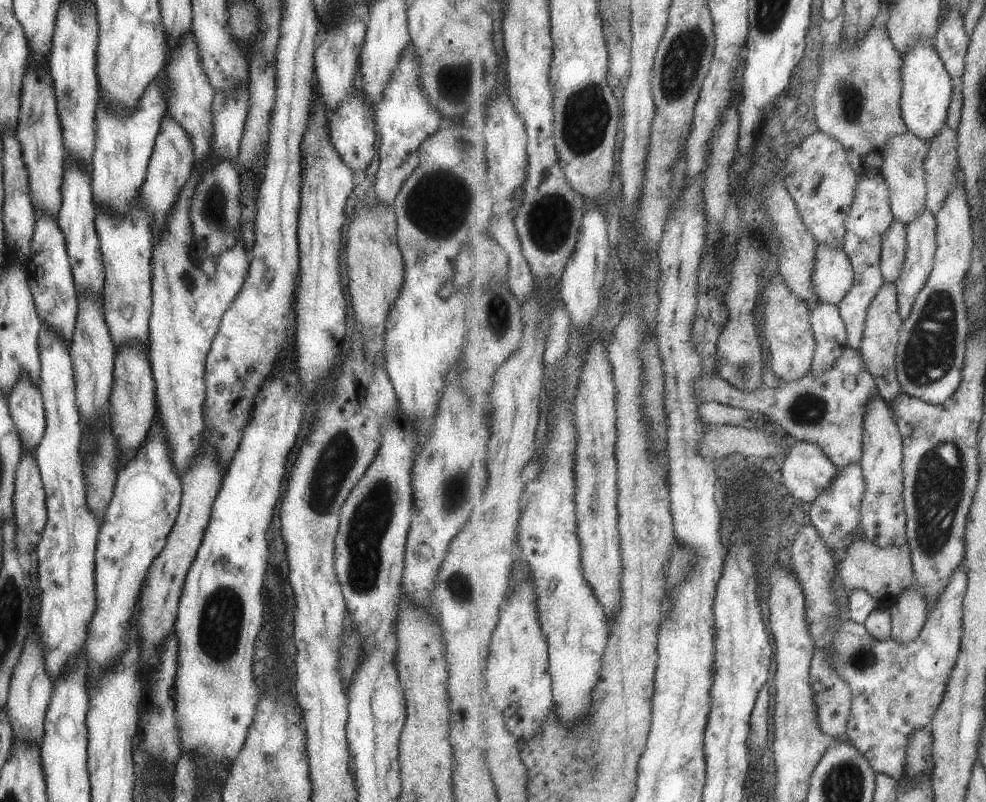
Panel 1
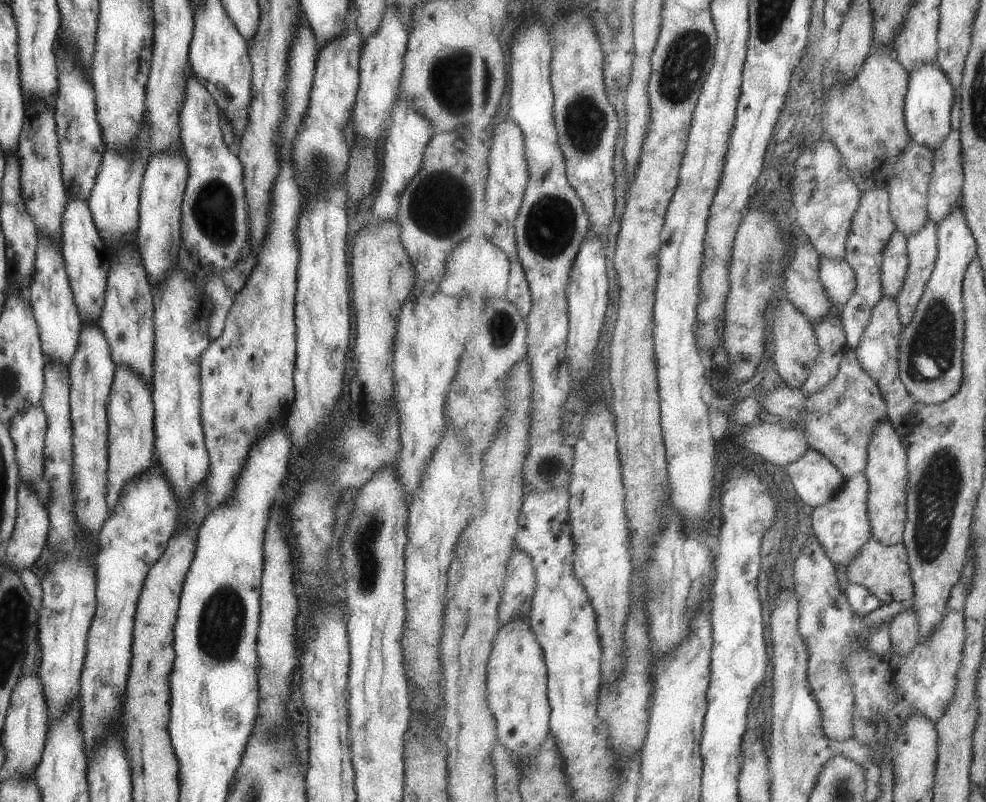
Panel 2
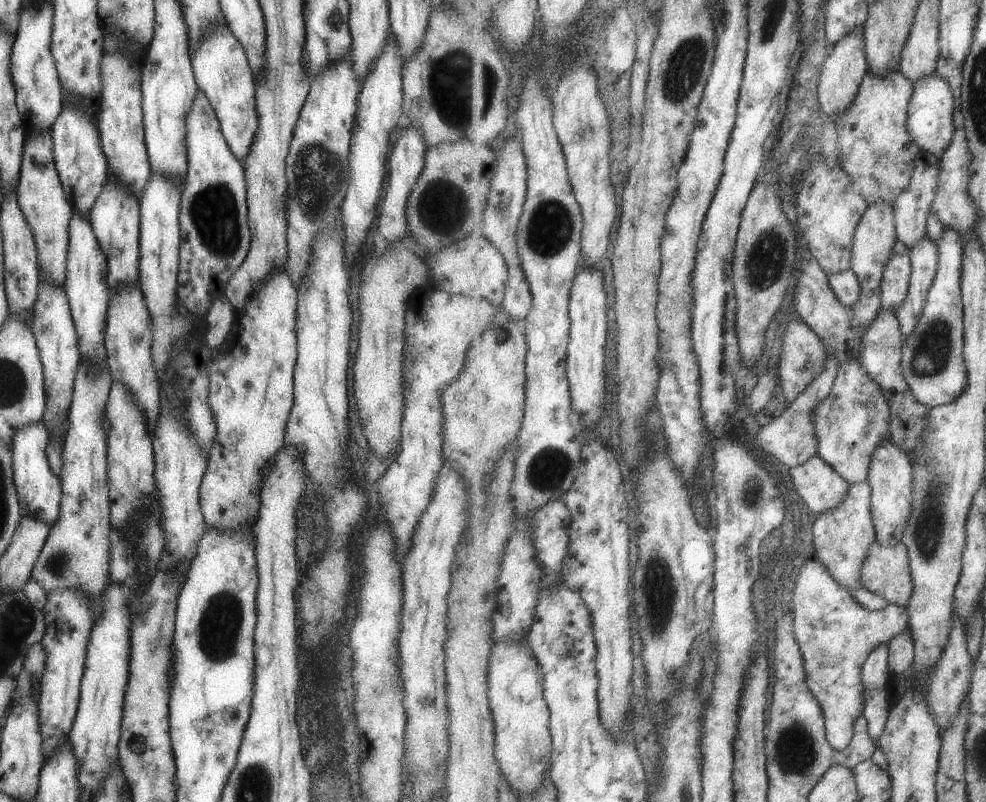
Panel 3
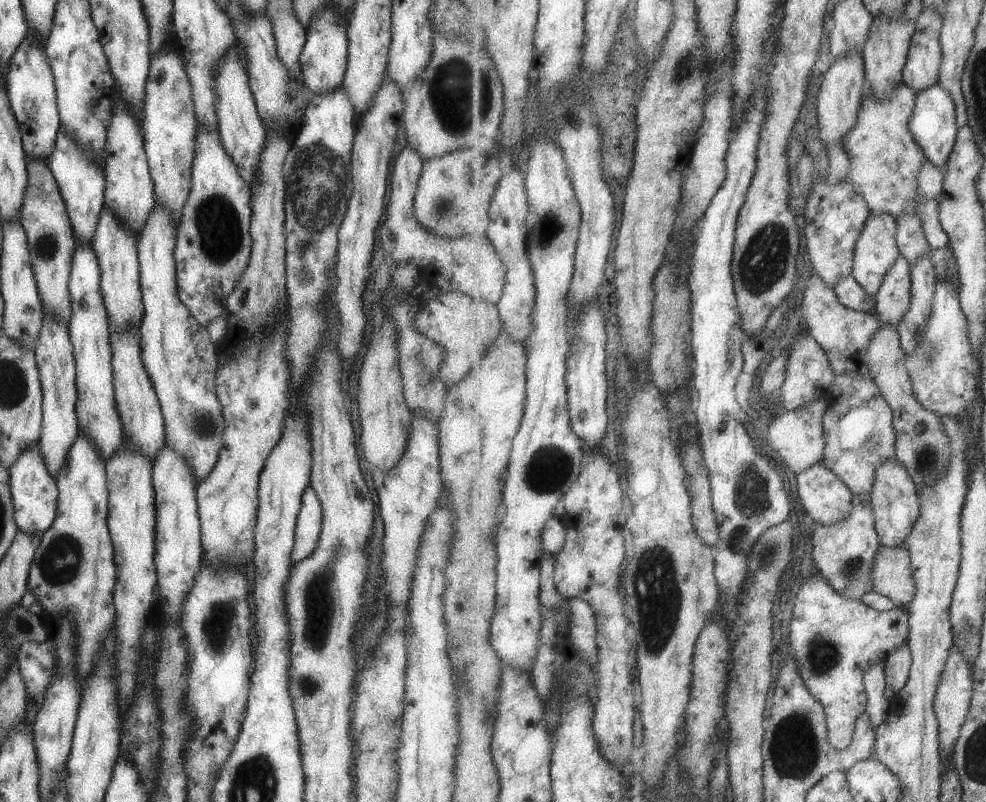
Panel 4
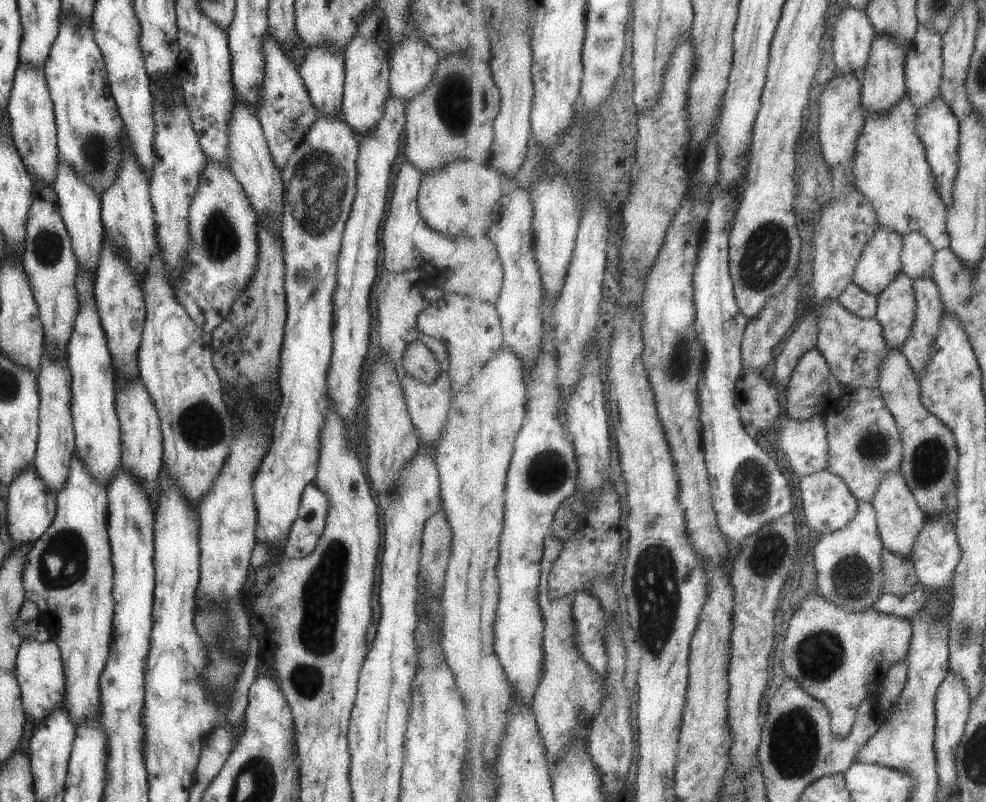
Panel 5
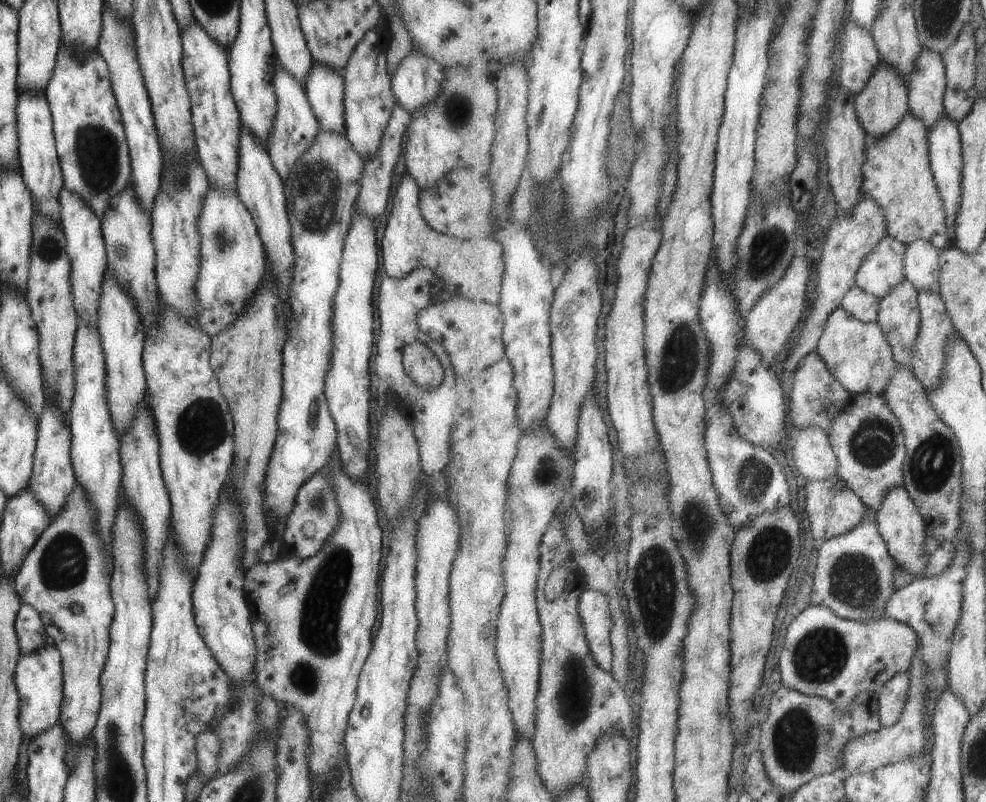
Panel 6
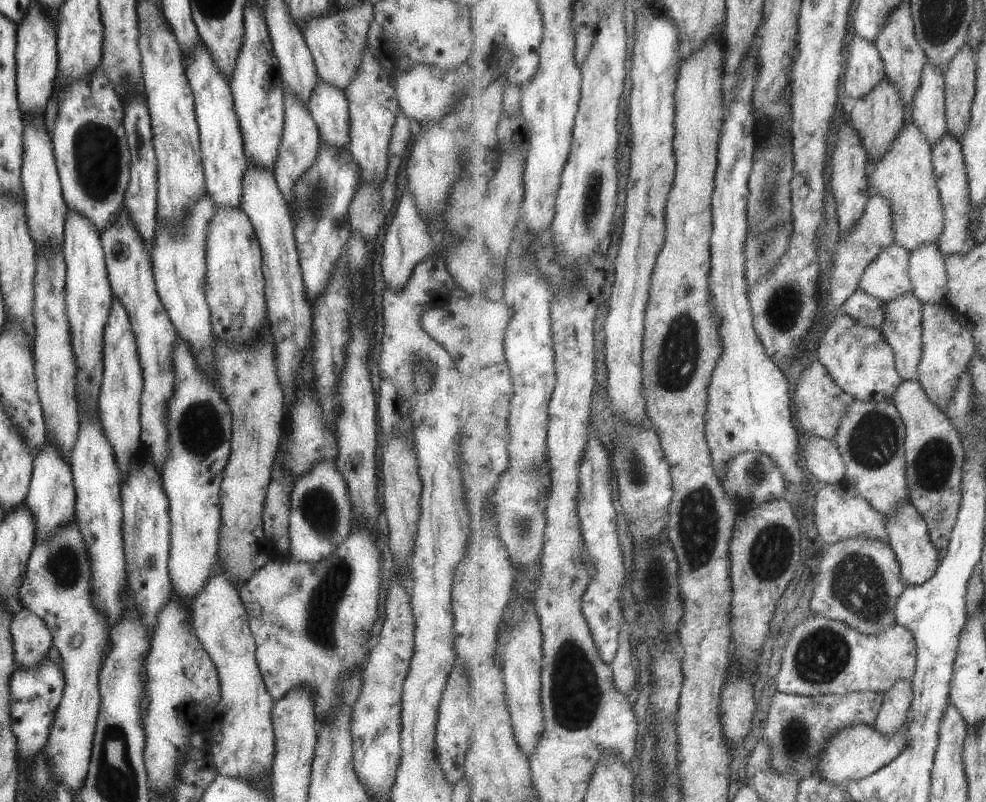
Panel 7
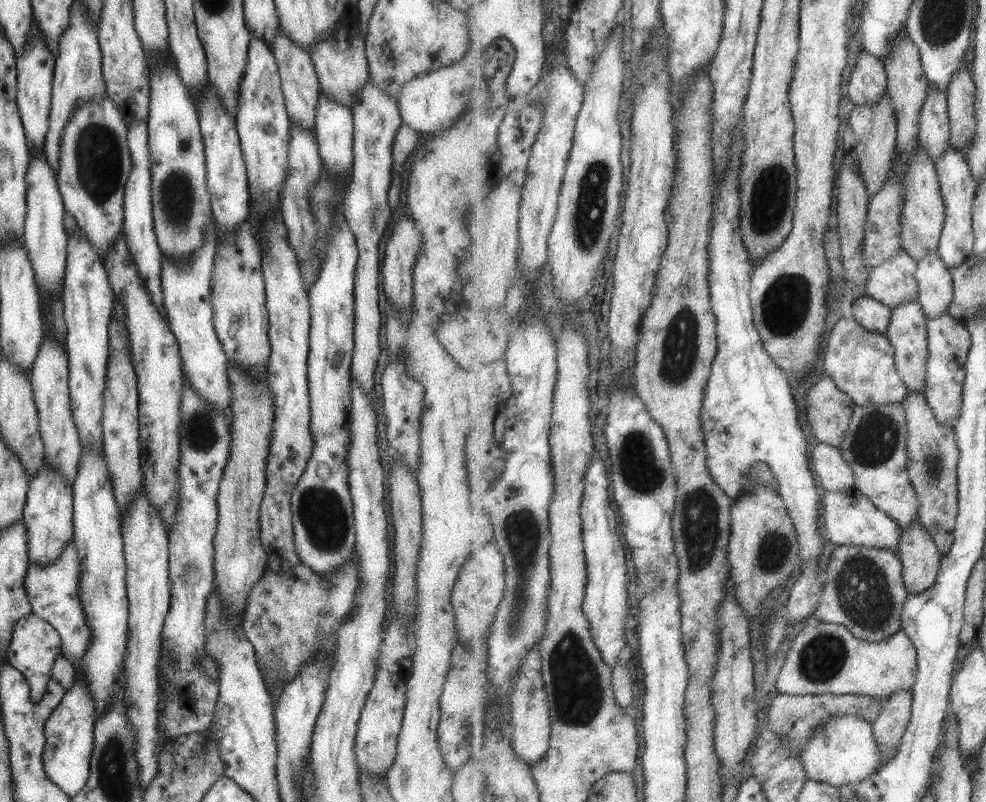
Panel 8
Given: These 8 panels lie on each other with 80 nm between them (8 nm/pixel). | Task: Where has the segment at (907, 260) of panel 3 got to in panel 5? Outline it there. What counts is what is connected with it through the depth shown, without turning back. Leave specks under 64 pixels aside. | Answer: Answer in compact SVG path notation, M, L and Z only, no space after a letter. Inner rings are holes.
M901 272L897 279L890 284L880 295L878 295L878 315L876 319L882 324L885 332L886 341L893 349L899 349L905 346L905 342L914 334L914 324L916 323L916 315L918 314L918 304L915 294L915 281L905 272Z

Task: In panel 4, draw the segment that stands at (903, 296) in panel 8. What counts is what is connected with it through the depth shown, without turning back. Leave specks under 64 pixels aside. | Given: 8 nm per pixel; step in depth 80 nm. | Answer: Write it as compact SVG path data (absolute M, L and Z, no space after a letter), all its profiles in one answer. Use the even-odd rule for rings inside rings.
M873 214L867 220L866 228L863 228L862 236L859 236L858 244L855 246L855 261L853 276L866 290L867 295L873 298L877 304L877 295L891 271L893 264L899 259L900 249L898 244L898 222L893 214Z

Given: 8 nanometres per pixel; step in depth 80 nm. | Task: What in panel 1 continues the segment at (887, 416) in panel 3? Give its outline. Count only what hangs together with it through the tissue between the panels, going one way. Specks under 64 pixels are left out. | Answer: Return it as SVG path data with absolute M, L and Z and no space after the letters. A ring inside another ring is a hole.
M849 346L845 348L843 354L836 361L835 366L824 373L822 377L820 375L815 377L809 374L800 381L782 382L774 389L763 386L757 387L754 391L742 391L727 382L719 374L717 376L712 375L711 378L705 378L703 374L698 380L696 387L698 388L700 402L703 402L703 400L717 401L730 407L768 415L794 440L807 441L808 443L819 445L826 452L826 455L834 461L838 469L861 464L864 447L864 425L868 415L868 405L872 399L875 399L880 394L878 386L875 384L874 376L871 376L861 353Z

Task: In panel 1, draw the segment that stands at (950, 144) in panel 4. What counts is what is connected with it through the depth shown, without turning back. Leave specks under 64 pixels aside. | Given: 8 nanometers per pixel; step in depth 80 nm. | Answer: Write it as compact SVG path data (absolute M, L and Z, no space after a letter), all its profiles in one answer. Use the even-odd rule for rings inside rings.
M920 37L910 45L910 50L903 58L902 115L908 130L929 142L941 135L948 126L954 84L943 59L935 51L933 41L925 41Z

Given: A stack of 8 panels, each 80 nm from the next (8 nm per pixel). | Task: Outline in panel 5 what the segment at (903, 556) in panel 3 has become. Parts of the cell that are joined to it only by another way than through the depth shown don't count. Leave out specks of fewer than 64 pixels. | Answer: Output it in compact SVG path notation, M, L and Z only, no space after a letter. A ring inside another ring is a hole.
M885 549L882 552L882 559L884 592L902 597L904 594L910 593L920 582L914 560L911 557L902 557Z

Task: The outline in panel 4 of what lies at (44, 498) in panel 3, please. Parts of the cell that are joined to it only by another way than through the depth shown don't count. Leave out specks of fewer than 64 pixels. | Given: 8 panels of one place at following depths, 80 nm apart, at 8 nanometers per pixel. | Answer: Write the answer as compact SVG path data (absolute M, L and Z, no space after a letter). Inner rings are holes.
M39 440L33 444L27 444L23 450L19 450L17 460L9 466L8 470L15 526L23 532L42 534L51 526L51 522L55 518L58 493L56 480L47 472L43 456L39 452Z

